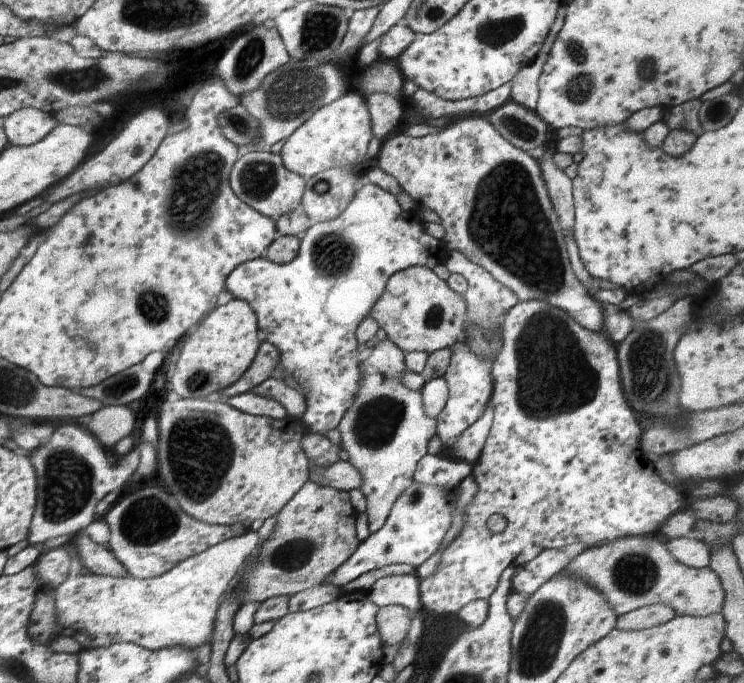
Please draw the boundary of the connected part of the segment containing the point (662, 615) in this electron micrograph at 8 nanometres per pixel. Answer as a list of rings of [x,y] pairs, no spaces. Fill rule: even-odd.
[[[664,604],[646,605],[645,607],[617,616],[615,628],[618,630],[644,630],[660,626],[676,616],[670,606]]]

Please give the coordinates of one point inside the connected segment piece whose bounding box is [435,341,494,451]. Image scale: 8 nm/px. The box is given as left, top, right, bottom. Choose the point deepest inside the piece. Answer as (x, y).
(469, 378)

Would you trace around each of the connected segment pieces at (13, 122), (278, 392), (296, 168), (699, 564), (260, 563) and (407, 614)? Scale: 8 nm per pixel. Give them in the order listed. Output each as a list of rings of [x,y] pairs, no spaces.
[[[32,107],[15,110],[3,120],[8,142],[25,147],[40,142],[58,123],[53,114]]]
[[[270,377],[249,392],[277,400],[284,406],[286,415],[291,417],[298,419],[305,414],[305,396],[282,378]]]
[[[348,90],[334,102],[322,106],[299,126],[281,149],[284,166],[306,180],[334,167],[351,168],[366,160],[366,149],[374,137],[367,101],[361,93]]]
[[[687,537],[670,538],[666,542],[666,548],[680,564],[696,569],[706,569],[710,564],[711,550],[702,540]]]
[[[306,482],[276,514],[272,538],[260,546],[256,566],[252,566],[244,582],[242,601],[262,603],[278,595],[291,597],[328,580],[328,574],[346,562],[360,544],[356,538],[356,515],[348,492]]]
[[[388,605],[378,609],[376,615],[378,632],[383,644],[394,646],[407,638],[412,612],[406,610],[404,606]]]

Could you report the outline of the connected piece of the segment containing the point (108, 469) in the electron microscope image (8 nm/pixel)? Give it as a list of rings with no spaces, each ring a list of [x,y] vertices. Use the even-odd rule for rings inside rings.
[[[70,421],[56,427],[52,436],[29,456],[38,482],[37,504],[26,543],[44,544],[56,536],[77,536],[94,521],[99,500],[116,489],[124,492],[122,484],[138,466],[138,448],[140,445],[120,456],[118,464],[113,466],[88,427],[80,428]]]

